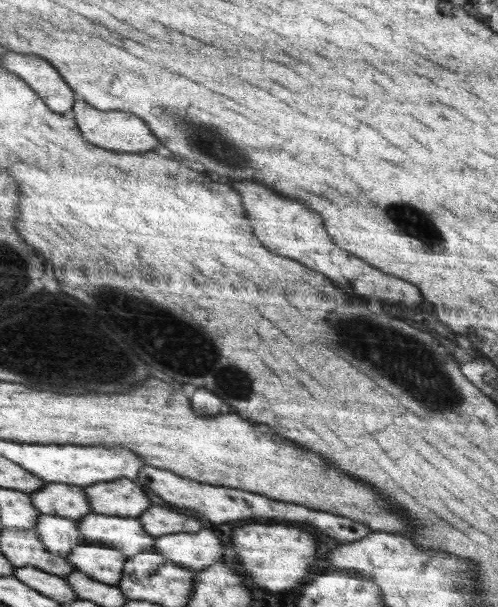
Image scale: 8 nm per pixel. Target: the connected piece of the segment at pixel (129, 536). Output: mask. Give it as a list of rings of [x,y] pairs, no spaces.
[[[91,513],[78,523],[86,543],[118,548],[129,557],[153,550],[157,541],[138,518]]]

